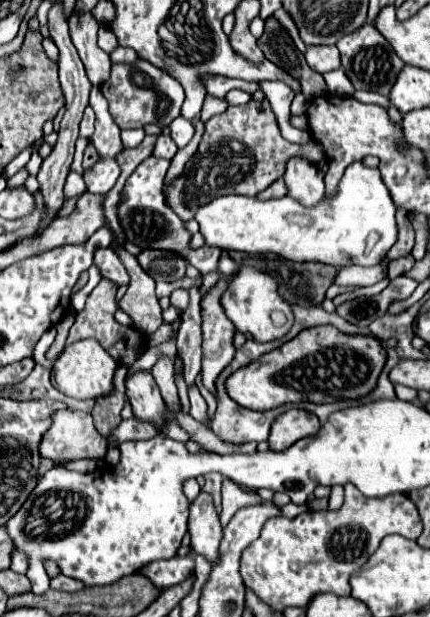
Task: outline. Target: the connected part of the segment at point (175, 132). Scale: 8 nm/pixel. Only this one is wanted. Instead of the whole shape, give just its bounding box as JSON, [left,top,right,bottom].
[170,116,194,148]

